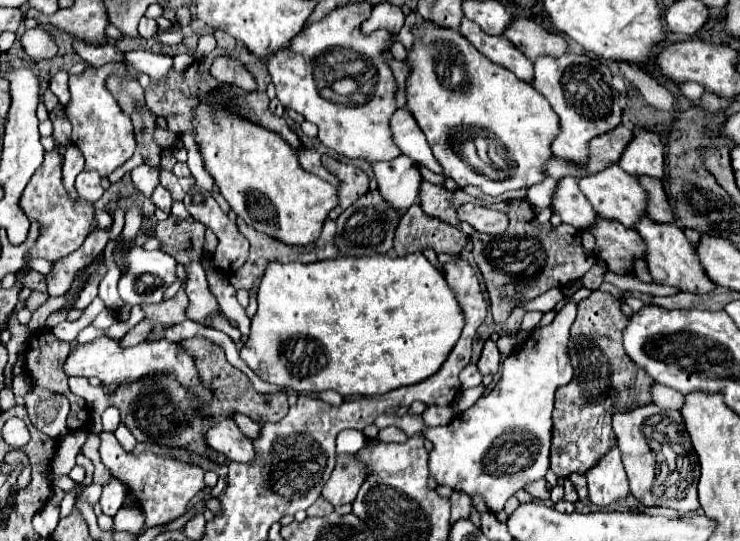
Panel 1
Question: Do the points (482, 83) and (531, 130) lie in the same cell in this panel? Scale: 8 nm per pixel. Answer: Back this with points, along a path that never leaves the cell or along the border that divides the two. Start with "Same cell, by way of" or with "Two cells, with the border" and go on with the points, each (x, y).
Same cell, by way of (519, 127)

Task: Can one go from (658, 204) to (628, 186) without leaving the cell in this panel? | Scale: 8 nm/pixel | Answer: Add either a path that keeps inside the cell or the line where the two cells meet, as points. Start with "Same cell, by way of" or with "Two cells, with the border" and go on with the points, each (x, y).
Two cells, with the border (638, 177), (640, 184), (646, 189), (646, 192), (649, 192), (647, 215)

